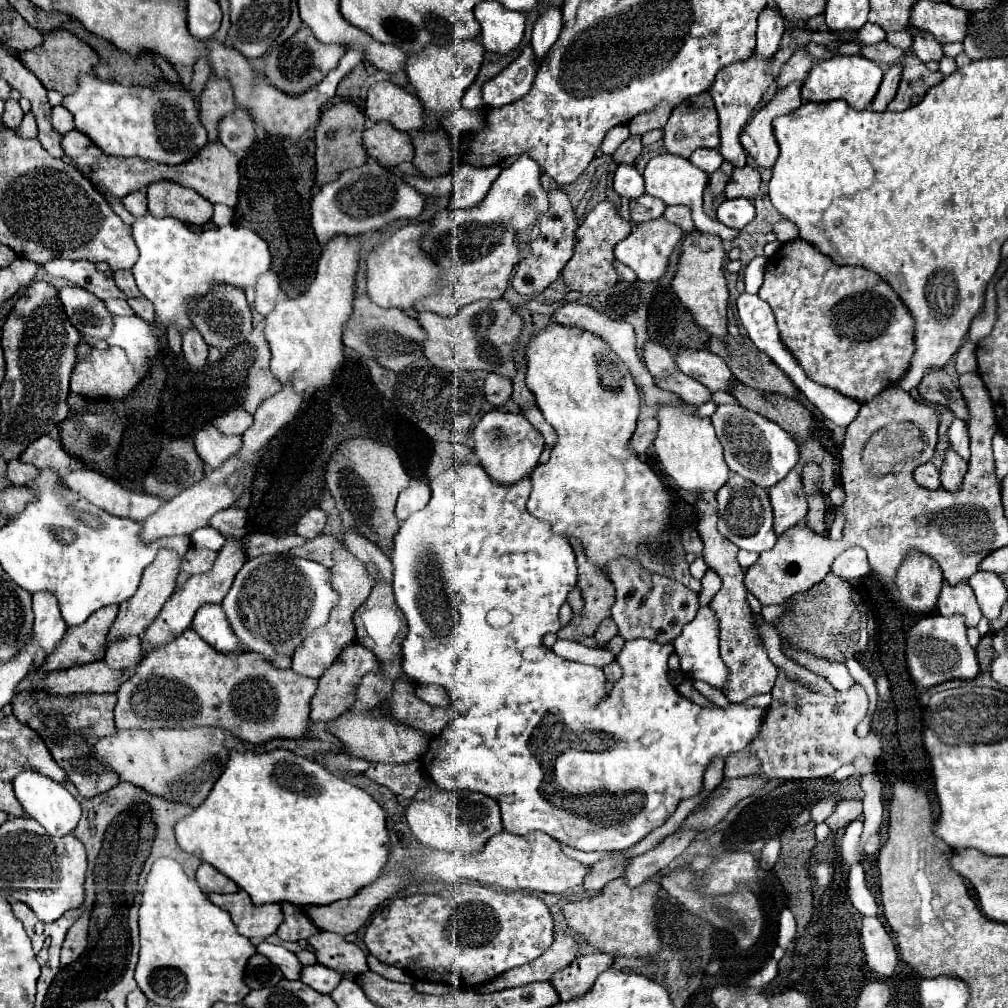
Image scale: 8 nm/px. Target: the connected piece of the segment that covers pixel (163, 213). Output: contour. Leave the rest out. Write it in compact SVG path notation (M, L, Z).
M174 182L148 186L148 212L156 218L178 218L186 224L206 224L212 218L212 204L198 192Z

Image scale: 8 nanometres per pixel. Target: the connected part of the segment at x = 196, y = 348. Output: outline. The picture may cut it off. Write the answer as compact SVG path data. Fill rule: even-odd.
M188 328L182 332L182 352L192 368L202 370L208 364L208 344L196 328Z

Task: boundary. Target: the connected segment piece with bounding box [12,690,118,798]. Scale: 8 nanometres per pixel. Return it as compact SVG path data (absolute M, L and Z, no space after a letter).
M26 690L16 694L12 710L20 724L30 726L44 738L44 744L48 746L52 758L64 768L68 780L78 788L80 796L92 798L110 790L118 782L118 776L104 762L96 760L90 754L92 742L116 730L112 716L114 704L116 704L116 694L60 696L60 694L48 694L44 690Z

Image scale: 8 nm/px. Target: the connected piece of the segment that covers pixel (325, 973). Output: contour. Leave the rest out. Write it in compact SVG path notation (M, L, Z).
M312 964L312 966L302 966L300 980L304 984L308 984L310 988L314 988L316 992L320 992L320 994L330 994L338 986L342 976L336 974L334 970L326 968L326 966Z

